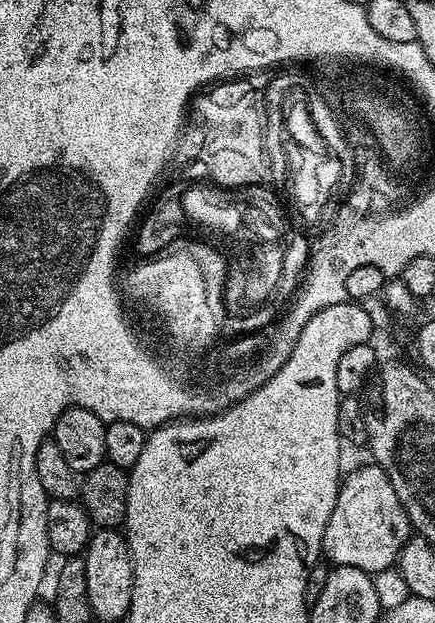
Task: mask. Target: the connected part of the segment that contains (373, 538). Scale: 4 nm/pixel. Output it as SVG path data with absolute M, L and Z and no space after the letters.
M369 465L343 476L334 513L330 513L330 521L326 521L322 551L325 556L328 554L333 559L331 562L337 567L353 567L369 573L379 573L389 570L399 560L401 545L407 541L409 534L408 514L402 501L398 501L398 493L394 493L394 485L390 485L390 477L386 477L381 467Z

